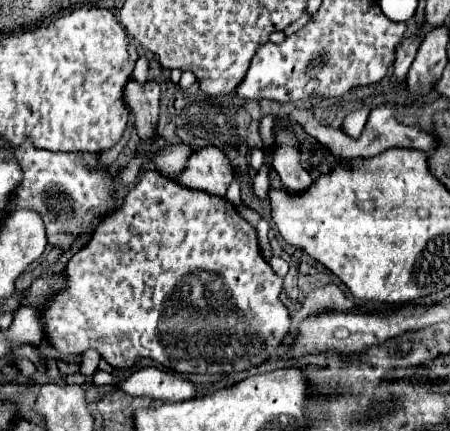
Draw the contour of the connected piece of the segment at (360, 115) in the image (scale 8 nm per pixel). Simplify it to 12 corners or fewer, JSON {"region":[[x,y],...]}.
{"region":[[370,107],[356,109],[342,123],[342,133],[356,139]]}

